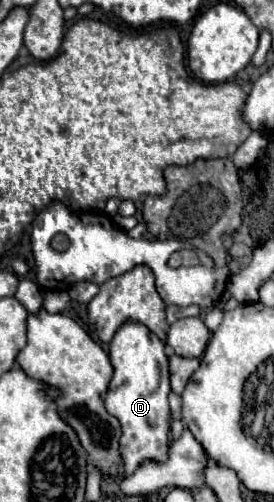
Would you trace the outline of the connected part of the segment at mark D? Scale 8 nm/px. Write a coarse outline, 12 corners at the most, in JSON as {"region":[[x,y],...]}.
{"region":[[141,322],[111,340],[105,408],[123,474],[167,458],[165,343]]}

